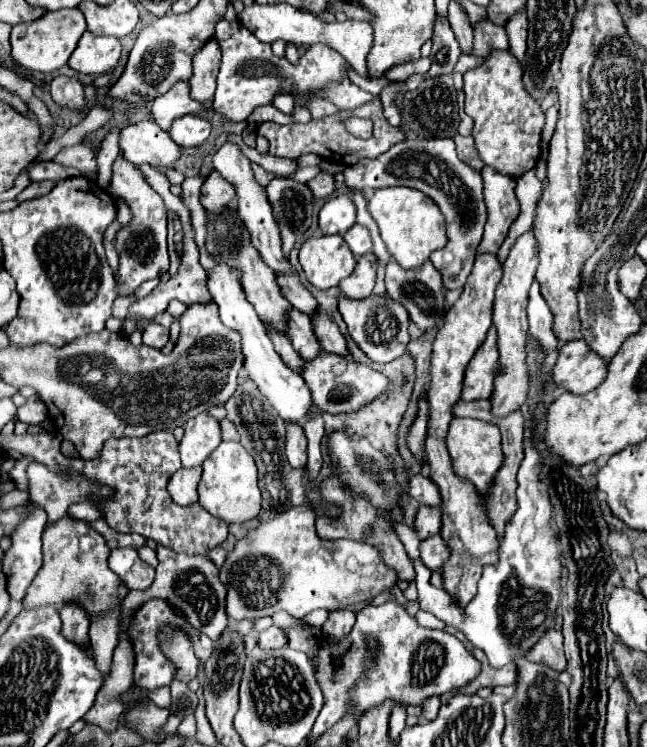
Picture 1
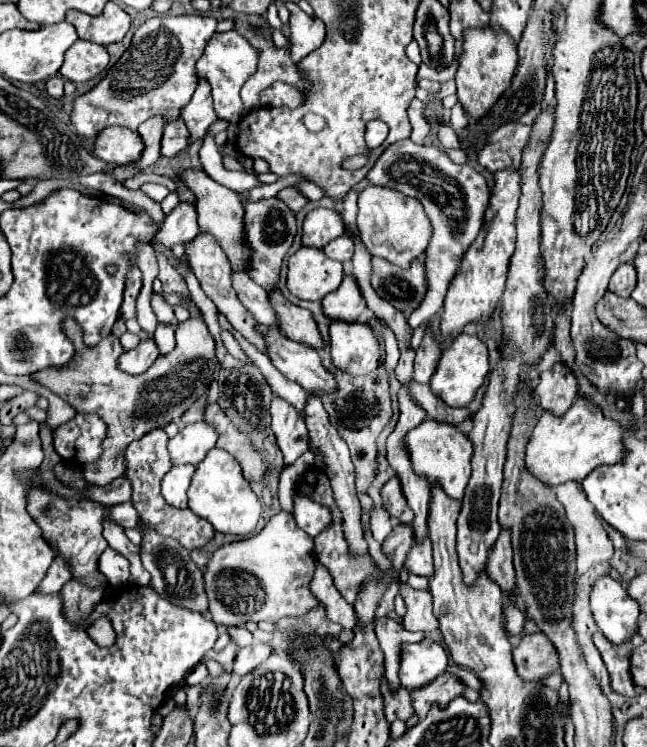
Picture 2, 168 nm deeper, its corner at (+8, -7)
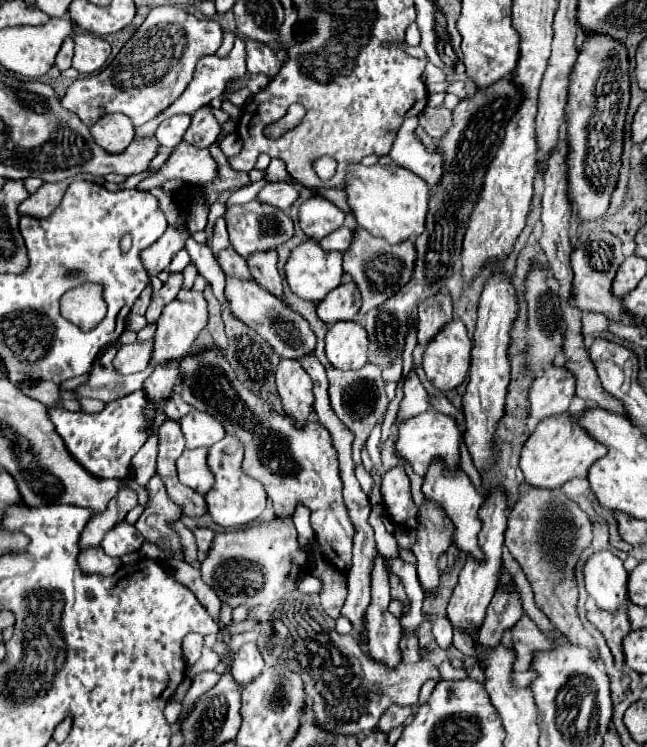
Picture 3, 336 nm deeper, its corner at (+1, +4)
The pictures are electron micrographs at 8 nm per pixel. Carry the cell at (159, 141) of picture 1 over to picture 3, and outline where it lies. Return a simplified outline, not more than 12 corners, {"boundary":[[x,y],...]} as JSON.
{"boundary":[[107,114],[91,126],[95,142],[111,154],[135,138],[123,114]]}

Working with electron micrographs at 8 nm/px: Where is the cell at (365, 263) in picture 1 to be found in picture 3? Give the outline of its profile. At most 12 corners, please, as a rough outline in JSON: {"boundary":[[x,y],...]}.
{"boundary":[[339,284],[317,306],[323,322],[353,320],[361,310],[359,288]]}

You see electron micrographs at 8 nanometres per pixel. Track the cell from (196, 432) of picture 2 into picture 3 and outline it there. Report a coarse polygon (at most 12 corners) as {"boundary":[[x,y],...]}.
{"boundary":[[207,412],[181,418],[185,448],[209,448],[225,430]]}

